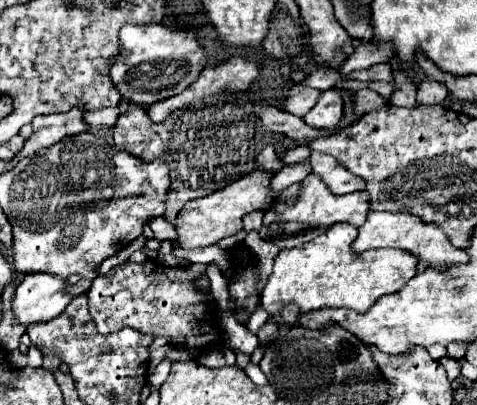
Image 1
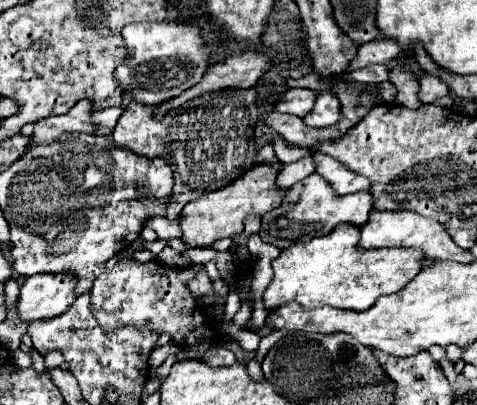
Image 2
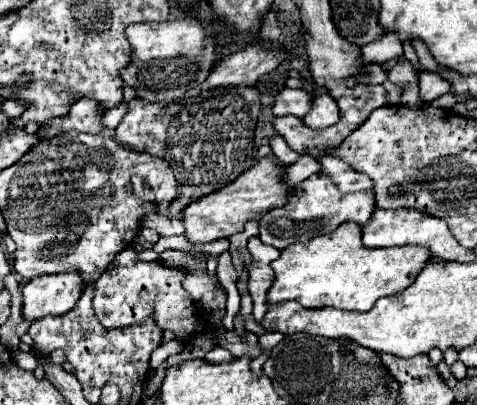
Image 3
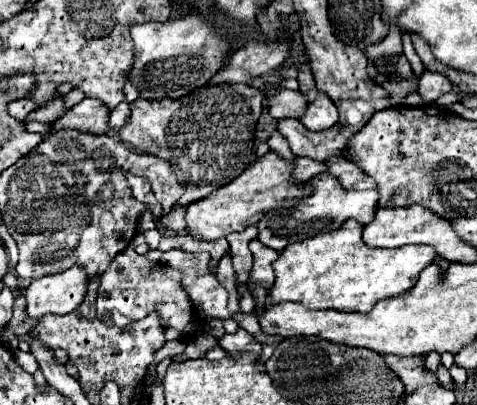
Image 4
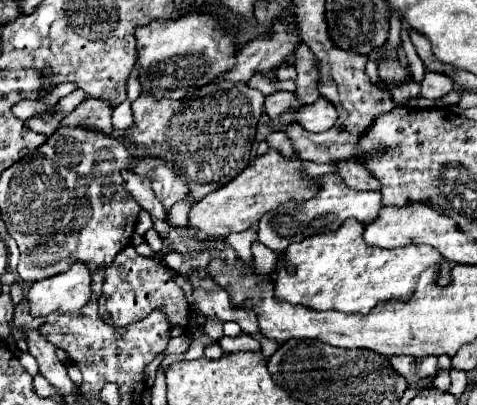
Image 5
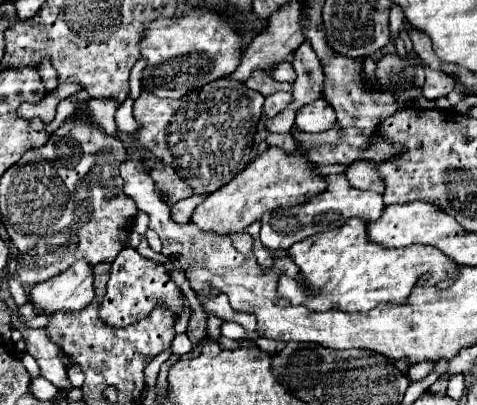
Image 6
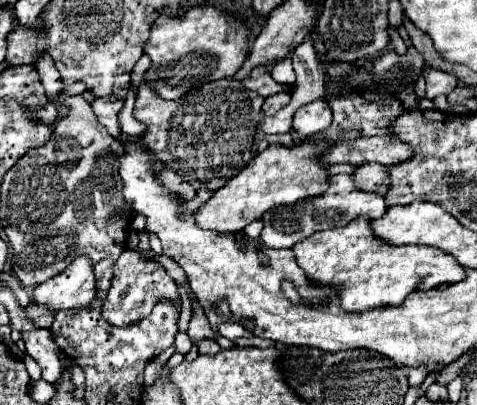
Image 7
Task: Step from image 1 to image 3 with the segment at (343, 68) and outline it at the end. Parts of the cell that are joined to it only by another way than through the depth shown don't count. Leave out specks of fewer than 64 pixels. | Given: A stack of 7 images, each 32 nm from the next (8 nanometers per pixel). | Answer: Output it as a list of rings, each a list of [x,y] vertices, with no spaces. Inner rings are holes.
[[[384,34],[362,48],[360,60],[364,60],[364,64],[386,64],[398,56],[402,56],[402,42],[398,42],[396,34]]]

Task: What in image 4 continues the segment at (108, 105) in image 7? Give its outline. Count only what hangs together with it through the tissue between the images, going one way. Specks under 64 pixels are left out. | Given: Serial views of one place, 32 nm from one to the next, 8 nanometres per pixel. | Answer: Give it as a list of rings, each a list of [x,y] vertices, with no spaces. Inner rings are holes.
[[[84,98],[74,108],[70,108],[62,118],[50,122],[50,132],[58,132],[60,128],[76,128],[82,132],[102,134],[108,130],[108,108],[98,100]]]

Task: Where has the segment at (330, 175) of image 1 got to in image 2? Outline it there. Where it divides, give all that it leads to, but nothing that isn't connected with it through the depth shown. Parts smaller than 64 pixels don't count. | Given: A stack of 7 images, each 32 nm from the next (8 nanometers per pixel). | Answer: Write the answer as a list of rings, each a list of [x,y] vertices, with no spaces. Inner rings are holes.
[[[312,152],[312,158],[314,158],[314,164],[316,164],[316,174],[320,174],[324,180],[328,180],[328,184],[332,184],[334,192],[352,194],[352,192],[368,190],[368,180],[360,174],[350,172],[336,158],[326,156],[322,152]]]

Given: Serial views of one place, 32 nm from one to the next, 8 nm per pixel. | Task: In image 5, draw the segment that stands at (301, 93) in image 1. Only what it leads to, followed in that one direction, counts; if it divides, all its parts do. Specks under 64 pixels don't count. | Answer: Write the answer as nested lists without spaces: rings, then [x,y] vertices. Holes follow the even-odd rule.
[[[274,92],[274,94],[266,96],[264,108],[270,118],[280,118],[286,112],[298,112],[302,108],[302,104],[294,92]]]

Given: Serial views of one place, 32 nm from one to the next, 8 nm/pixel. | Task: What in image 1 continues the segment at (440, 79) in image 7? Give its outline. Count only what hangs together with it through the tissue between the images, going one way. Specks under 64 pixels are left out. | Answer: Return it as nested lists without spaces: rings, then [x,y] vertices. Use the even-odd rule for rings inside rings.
[[[424,80],[418,86],[416,102],[418,102],[418,106],[438,106],[438,104],[442,104],[446,100],[446,96],[448,96],[448,92],[440,82]]]

